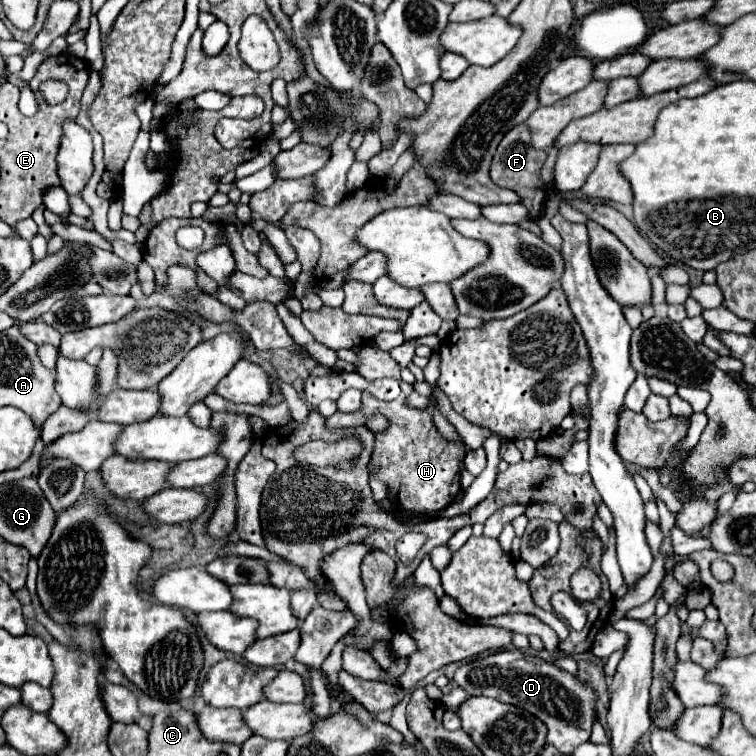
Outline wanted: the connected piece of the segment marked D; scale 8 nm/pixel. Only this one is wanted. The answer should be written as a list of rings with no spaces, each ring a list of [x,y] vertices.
[[[500,650],[466,662],[456,670],[452,682],[464,688],[470,696],[490,696],[538,716],[548,726],[546,744],[554,744],[562,754],[572,754],[576,746],[590,740],[596,694],[582,680],[560,670],[552,662],[528,658],[518,654],[518,650]]]

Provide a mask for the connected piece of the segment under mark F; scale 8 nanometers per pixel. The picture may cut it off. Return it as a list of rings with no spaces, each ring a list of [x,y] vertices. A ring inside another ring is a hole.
[[[520,124],[518,128],[512,128],[502,138],[502,142],[496,150],[496,156],[492,160],[492,170],[490,170],[492,182],[500,188],[514,190],[520,196],[520,204],[526,206],[526,210],[534,218],[538,218],[538,214],[542,210],[542,204],[544,204],[544,198],[546,198],[546,188],[544,188],[544,182],[540,180],[540,168],[542,168],[544,160],[546,160],[546,152],[532,148],[528,128],[524,124]]]

